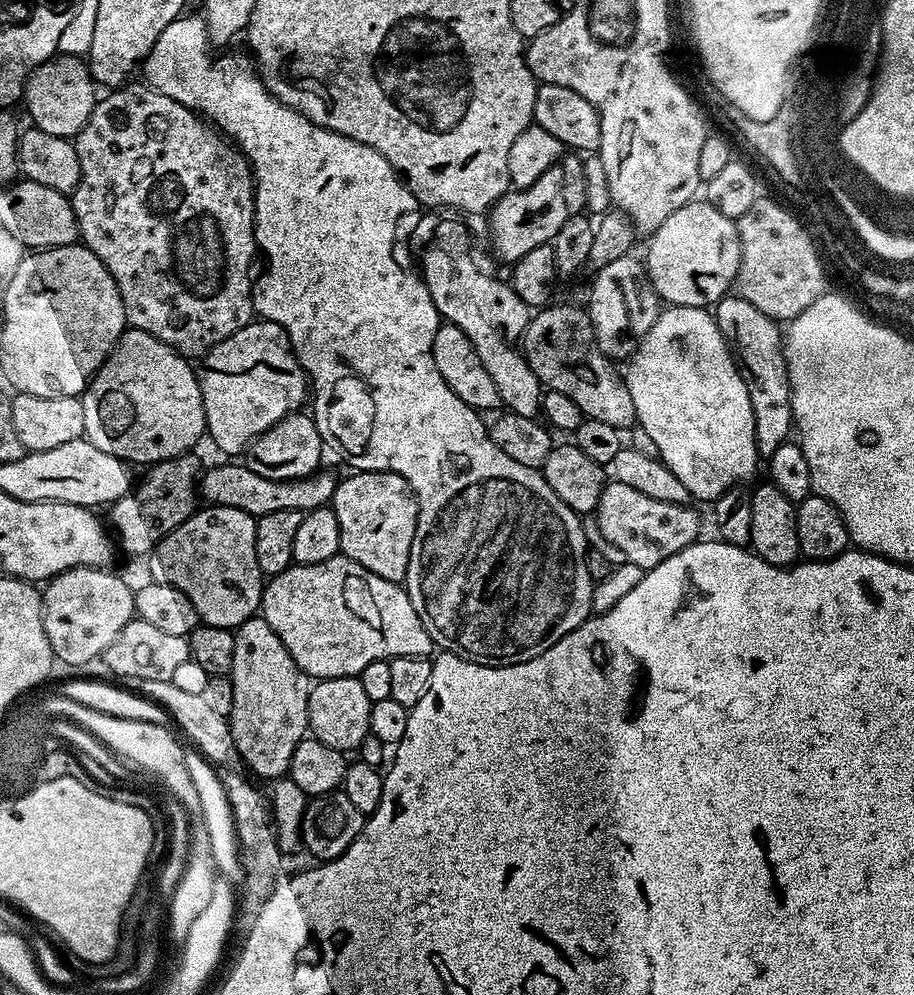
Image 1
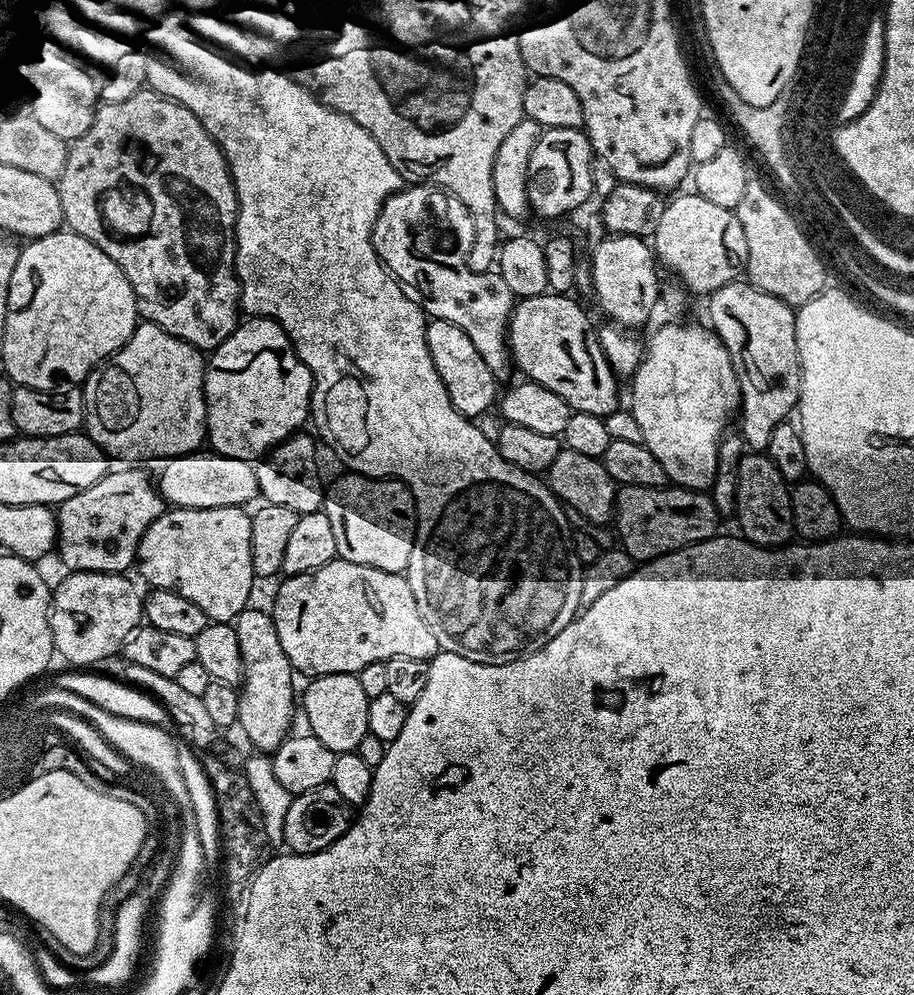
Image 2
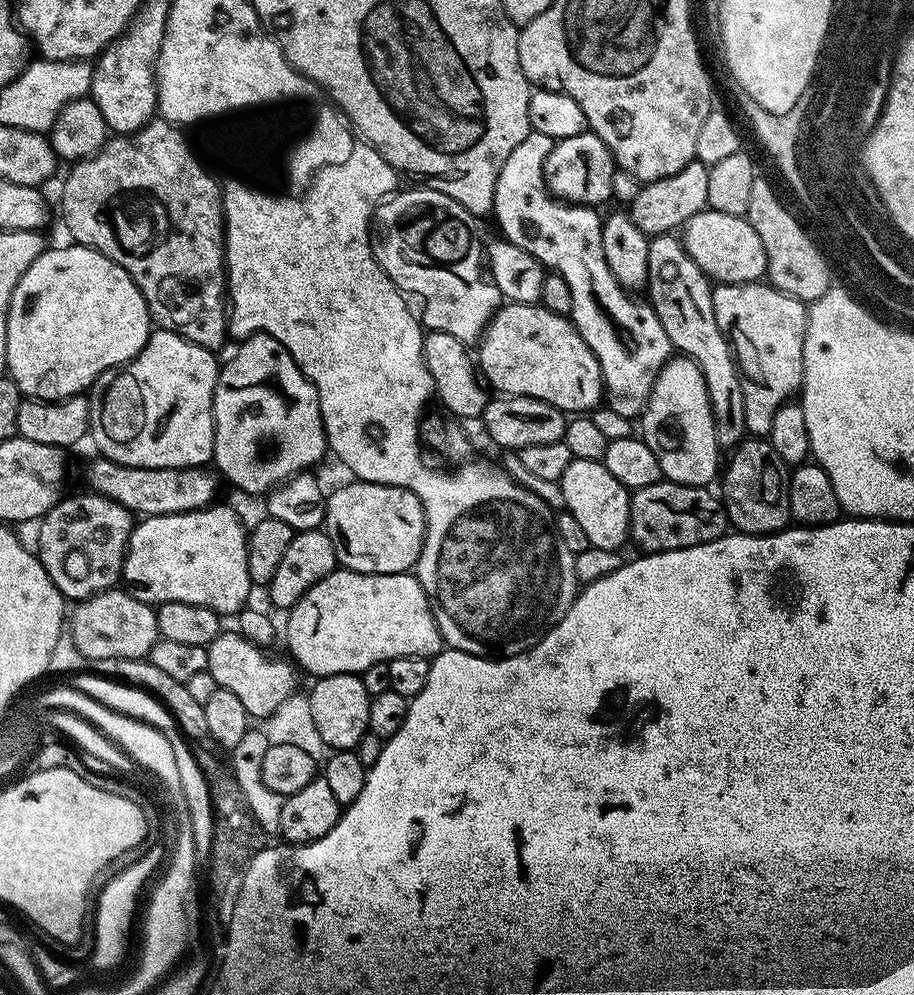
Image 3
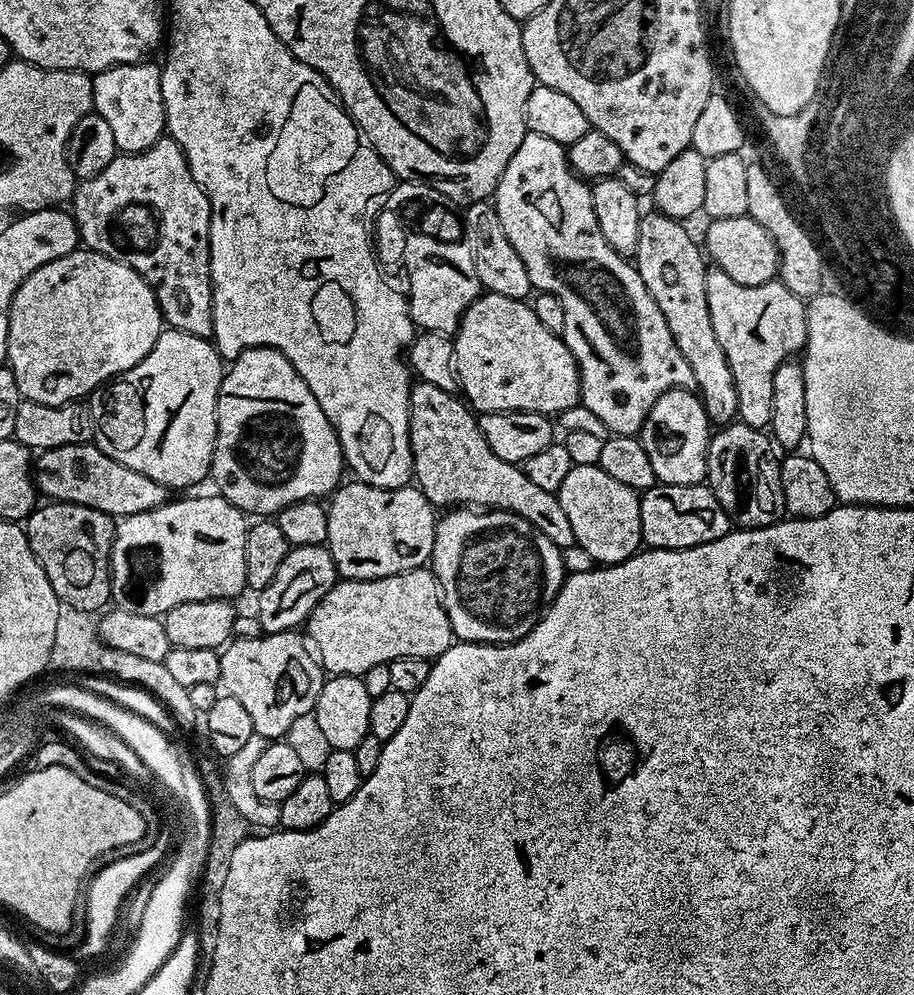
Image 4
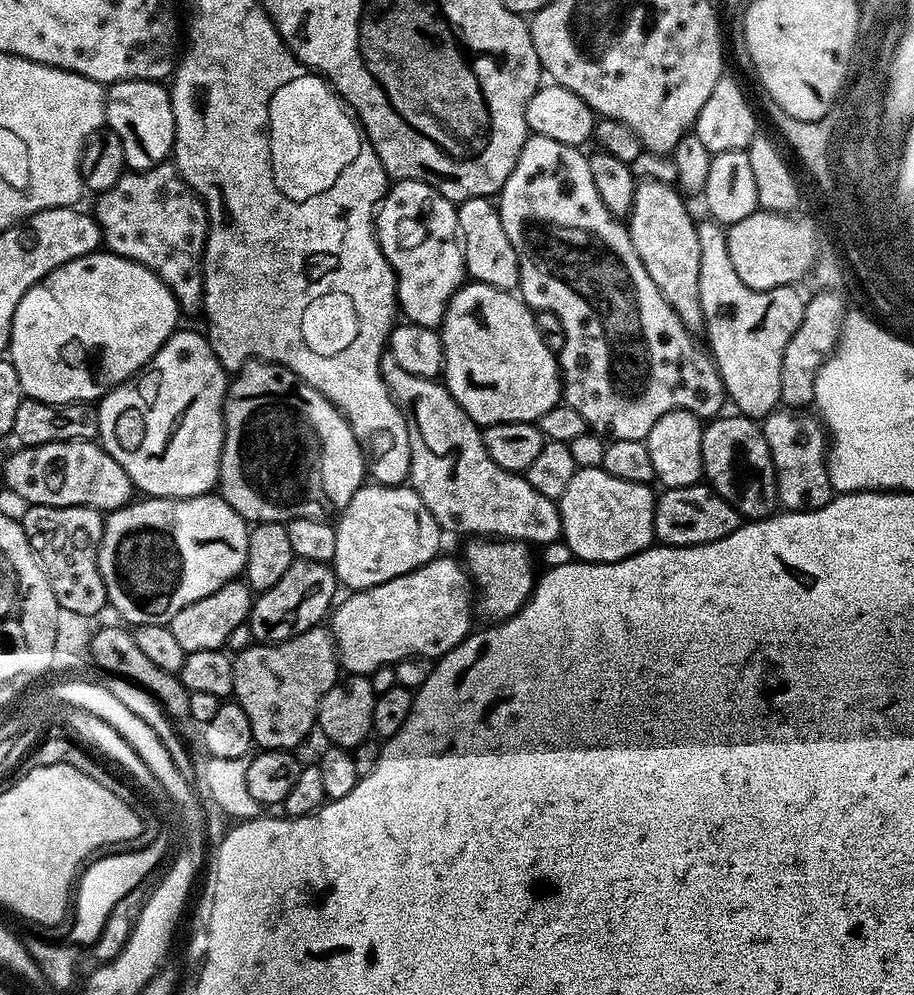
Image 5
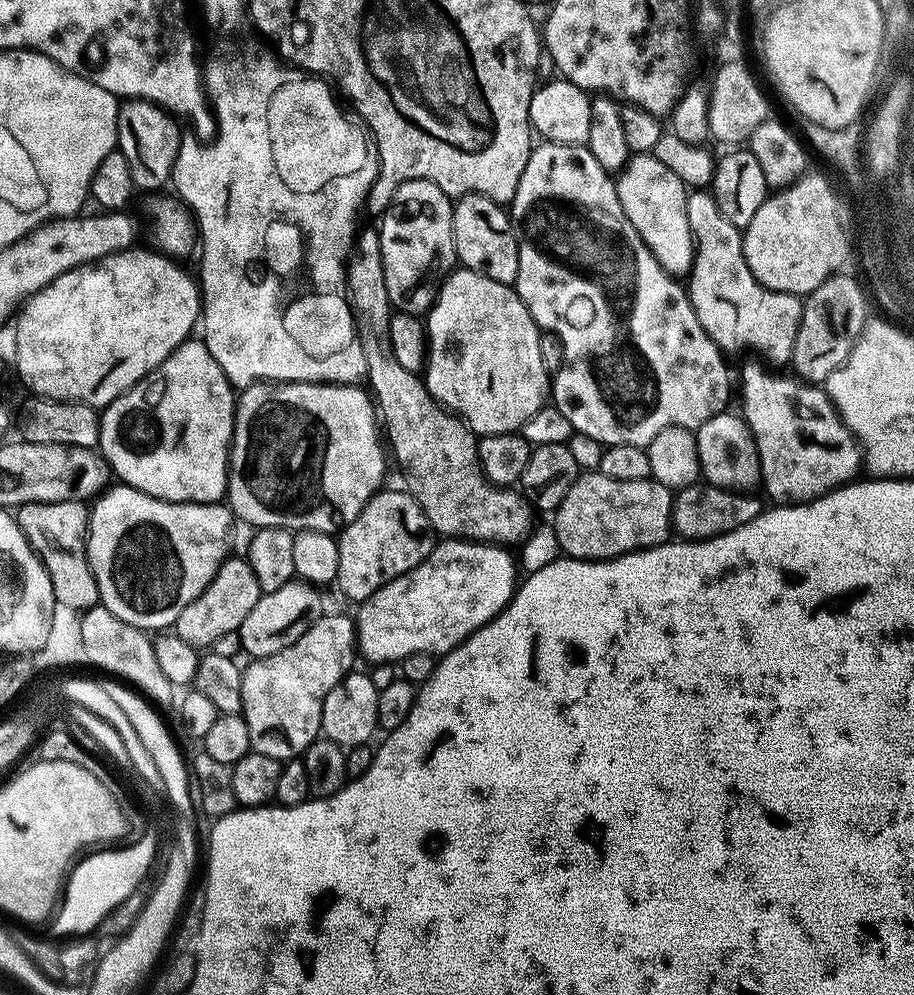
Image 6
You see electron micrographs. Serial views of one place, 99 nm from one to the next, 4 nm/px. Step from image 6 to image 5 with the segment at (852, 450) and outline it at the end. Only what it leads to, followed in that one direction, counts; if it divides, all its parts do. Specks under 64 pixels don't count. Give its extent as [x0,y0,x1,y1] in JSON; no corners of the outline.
[762,410,834,512]

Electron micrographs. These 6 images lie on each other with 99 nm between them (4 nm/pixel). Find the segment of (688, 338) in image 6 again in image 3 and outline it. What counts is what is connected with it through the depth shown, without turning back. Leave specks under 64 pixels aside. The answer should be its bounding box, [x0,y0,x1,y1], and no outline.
[494,131,674,418]

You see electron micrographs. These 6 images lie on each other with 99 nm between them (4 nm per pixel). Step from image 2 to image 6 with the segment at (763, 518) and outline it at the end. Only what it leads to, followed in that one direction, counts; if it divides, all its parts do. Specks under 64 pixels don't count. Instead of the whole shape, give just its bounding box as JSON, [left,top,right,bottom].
[695,410,761,494]

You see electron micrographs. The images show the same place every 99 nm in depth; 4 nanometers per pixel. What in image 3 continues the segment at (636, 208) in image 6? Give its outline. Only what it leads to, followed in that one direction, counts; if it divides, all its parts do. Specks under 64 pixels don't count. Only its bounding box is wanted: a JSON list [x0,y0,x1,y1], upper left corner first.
[646,235,749,450]

